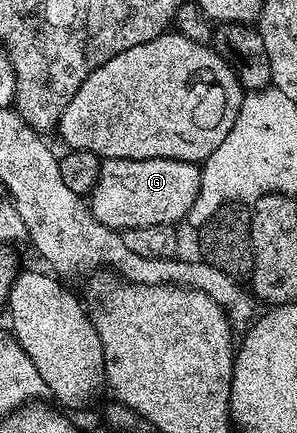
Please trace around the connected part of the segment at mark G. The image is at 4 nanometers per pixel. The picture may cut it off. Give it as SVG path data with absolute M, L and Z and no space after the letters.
M106 158L100 163L100 175L90 195L90 209L102 224L111 230L126 231L144 228L146 224L180 224L185 221L199 192L201 167L195 162L183 162L174 158Z

